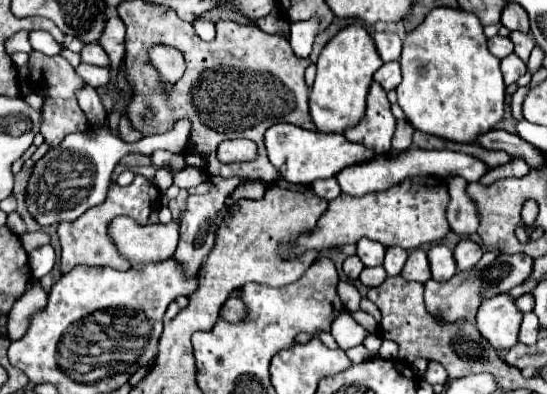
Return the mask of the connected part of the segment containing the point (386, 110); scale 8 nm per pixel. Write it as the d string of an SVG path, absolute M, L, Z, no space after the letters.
M372 82L368 90L368 106L364 120L354 128L346 130L344 136L346 140L358 142L376 154L386 154L390 152L390 140L394 128L396 128L396 118L390 110L386 90L378 82Z

